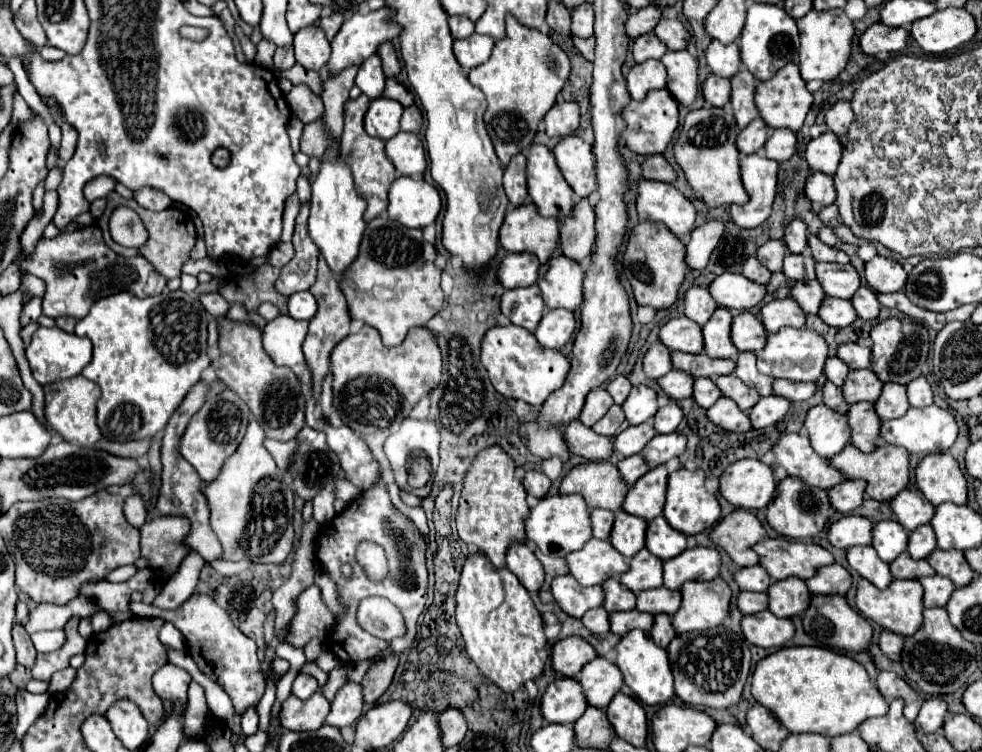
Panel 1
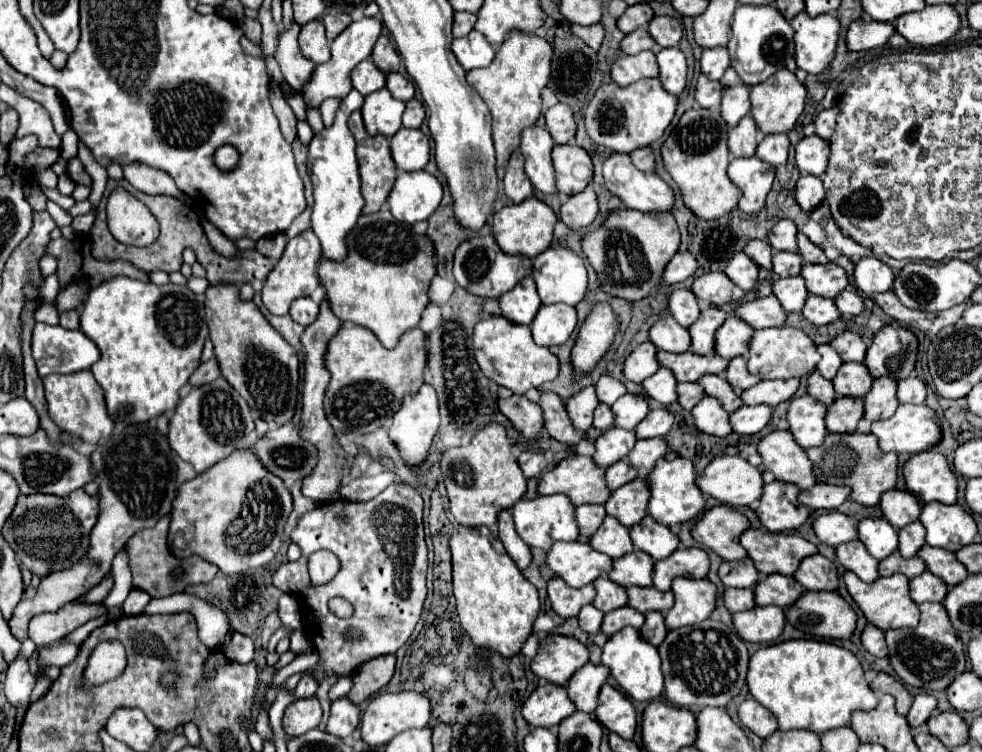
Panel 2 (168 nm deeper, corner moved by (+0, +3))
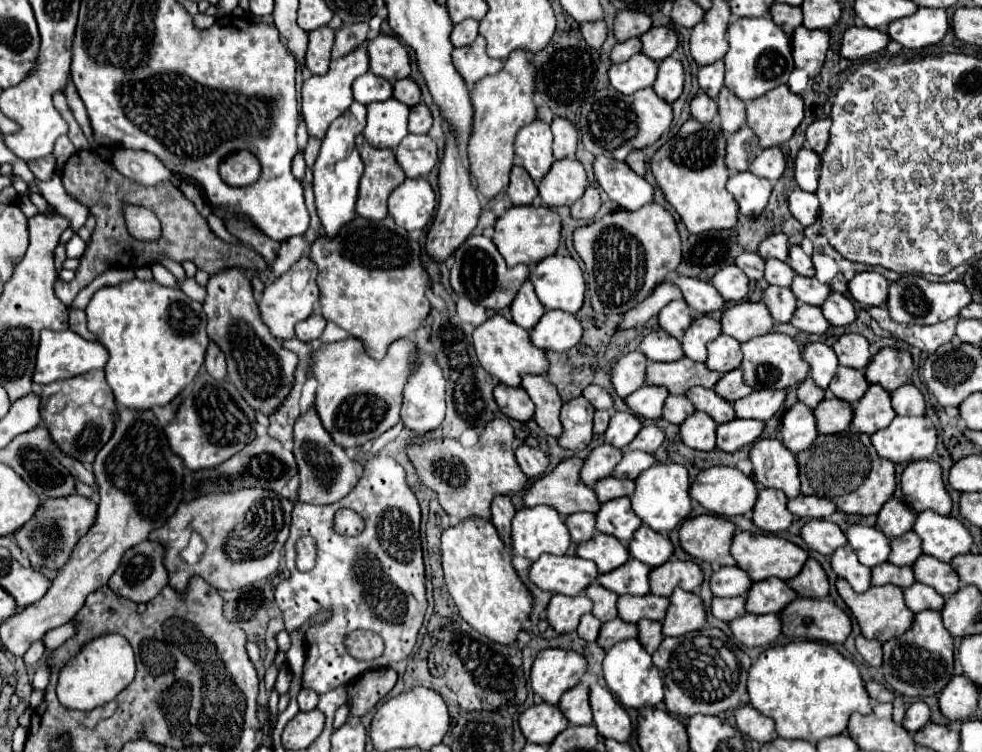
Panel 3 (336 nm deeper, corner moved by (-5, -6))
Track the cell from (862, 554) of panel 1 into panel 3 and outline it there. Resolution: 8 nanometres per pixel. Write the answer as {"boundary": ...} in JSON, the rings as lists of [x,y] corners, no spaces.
{"boundary":[[[842,546],[832,554],[832,568],[840,578],[846,578],[856,592],[866,592],[872,586],[872,570],[860,564],[850,546]]]}

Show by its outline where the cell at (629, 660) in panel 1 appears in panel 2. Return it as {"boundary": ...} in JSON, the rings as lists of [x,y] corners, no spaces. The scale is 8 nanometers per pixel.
{"boundary":[[[623,627],[613,637],[607,639],[601,655],[601,663],[609,669],[609,675],[619,683],[619,687],[637,701],[653,701],[663,695],[663,673],[657,649],[645,643],[635,627]]]}

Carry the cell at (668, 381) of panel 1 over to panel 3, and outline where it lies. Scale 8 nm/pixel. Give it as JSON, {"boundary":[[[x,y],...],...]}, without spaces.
{"boundary":[[[642,386],[634,394],[626,398],[626,404],[636,416],[642,418],[660,418],[664,412],[664,402],[668,398],[668,390],[662,386]]]}

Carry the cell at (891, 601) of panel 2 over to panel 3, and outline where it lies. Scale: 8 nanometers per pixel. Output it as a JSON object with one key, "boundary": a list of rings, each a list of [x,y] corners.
{"boundary":[[[842,578],[836,580],[836,588],[838,588],[838,594],[842,596],[842,600],[848,604],[848,608],[852,610],[854,618],[858,620],[860,628],[862,628],[862,636],[866,638],[874,638],[878,642],[888,642],[890,638],[896,638],[896,636],[902,636],[910,626],[912,626],[912,620],[914,620],[914,614],[906,608],[904,604],[904,592],[902,588],[894,586],[894,584],[884,584],[884,586],[872,586],[868,588],[866,592],[858,594],[850,588],[850,584]]]}

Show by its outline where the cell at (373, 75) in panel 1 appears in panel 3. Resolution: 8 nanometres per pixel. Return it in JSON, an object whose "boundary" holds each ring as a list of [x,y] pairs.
{"boundary":[[[366,72],[354,80],[352,92],[354,100],[366,106],[370,102],[382,102],[392,98],[392,84],[388,80],[382,80],[380,76],[374,76],[372,72]]]}

